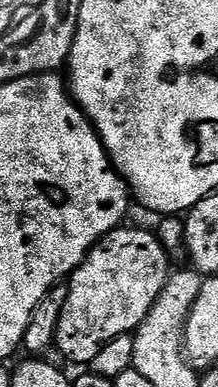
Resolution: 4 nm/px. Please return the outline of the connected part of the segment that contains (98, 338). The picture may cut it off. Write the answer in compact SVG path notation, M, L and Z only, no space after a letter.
M119 226L95 244L80 267L68 277L68 298L60 310L54 343L78 366L93 365L96 354L117 336L129 336L148 318L156 298L172 275L171 253L153 231Z

